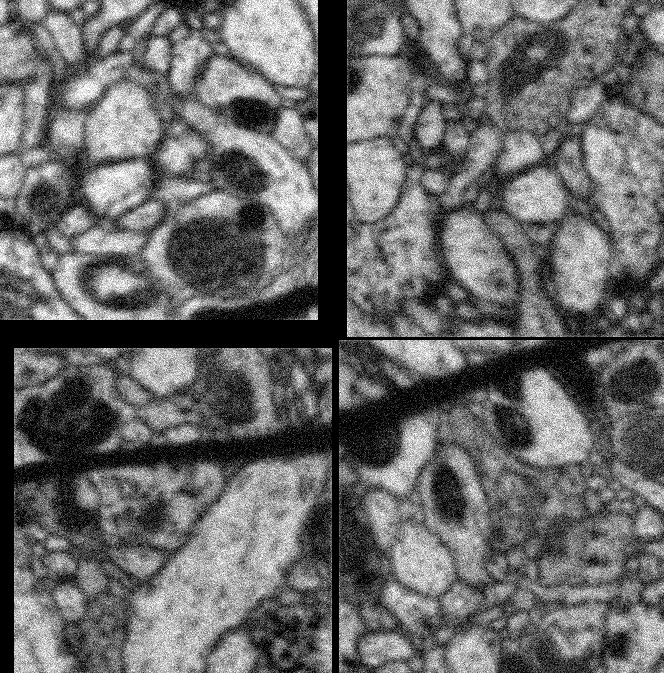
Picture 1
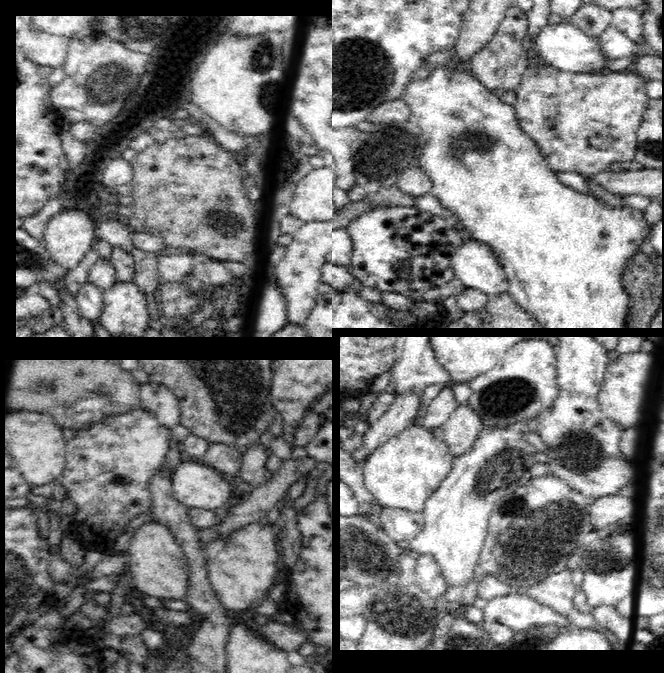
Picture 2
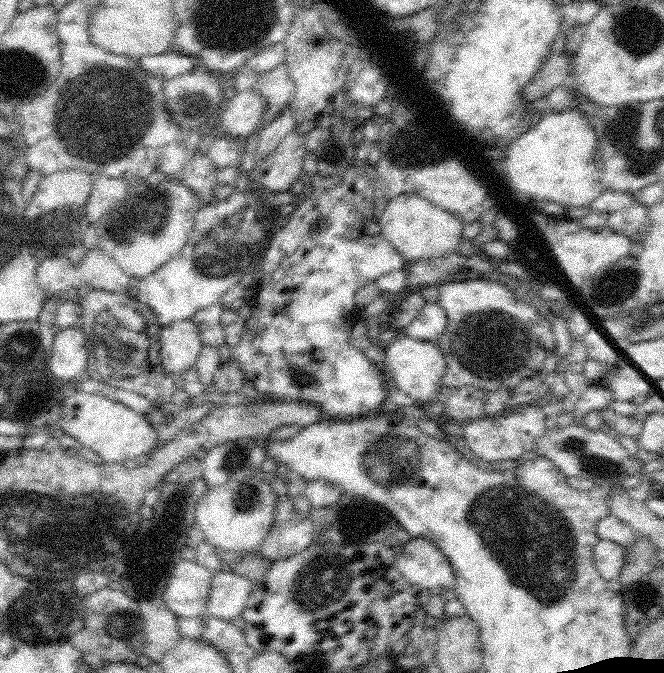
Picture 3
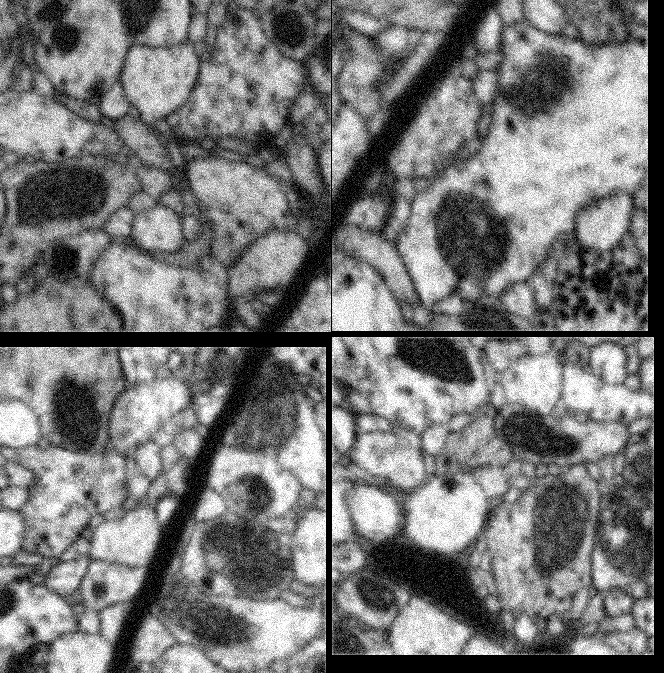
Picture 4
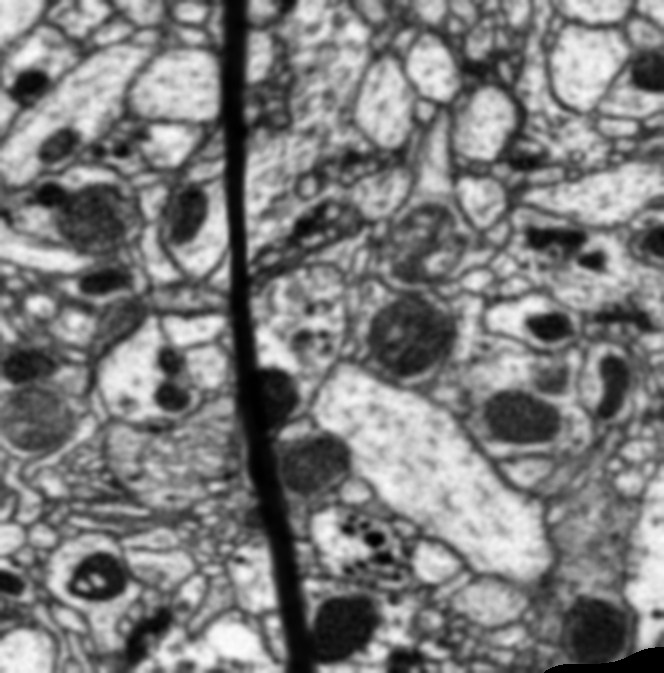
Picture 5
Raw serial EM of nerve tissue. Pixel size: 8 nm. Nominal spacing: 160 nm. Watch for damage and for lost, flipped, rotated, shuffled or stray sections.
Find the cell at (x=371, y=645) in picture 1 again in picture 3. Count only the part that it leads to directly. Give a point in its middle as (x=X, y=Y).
(x=230, y=592)

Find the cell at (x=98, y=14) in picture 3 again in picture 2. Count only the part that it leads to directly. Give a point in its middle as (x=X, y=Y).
(x=634, y=393)

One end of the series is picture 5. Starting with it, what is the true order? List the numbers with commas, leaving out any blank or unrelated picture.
5, 1, 2, 4, 3

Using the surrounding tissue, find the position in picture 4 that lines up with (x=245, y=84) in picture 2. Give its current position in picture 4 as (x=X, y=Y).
(x=433, y=511)

